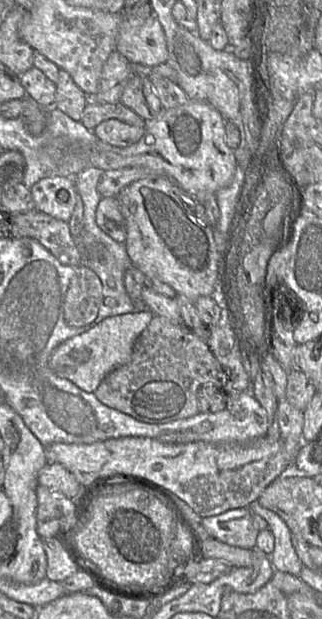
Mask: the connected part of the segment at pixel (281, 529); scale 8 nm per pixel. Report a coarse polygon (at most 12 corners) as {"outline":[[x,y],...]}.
{"outline":[[257,500],[248,508],[268,523],[274,536],[269,556],[274,571],[298,576],[303,565],[291,531]]}

